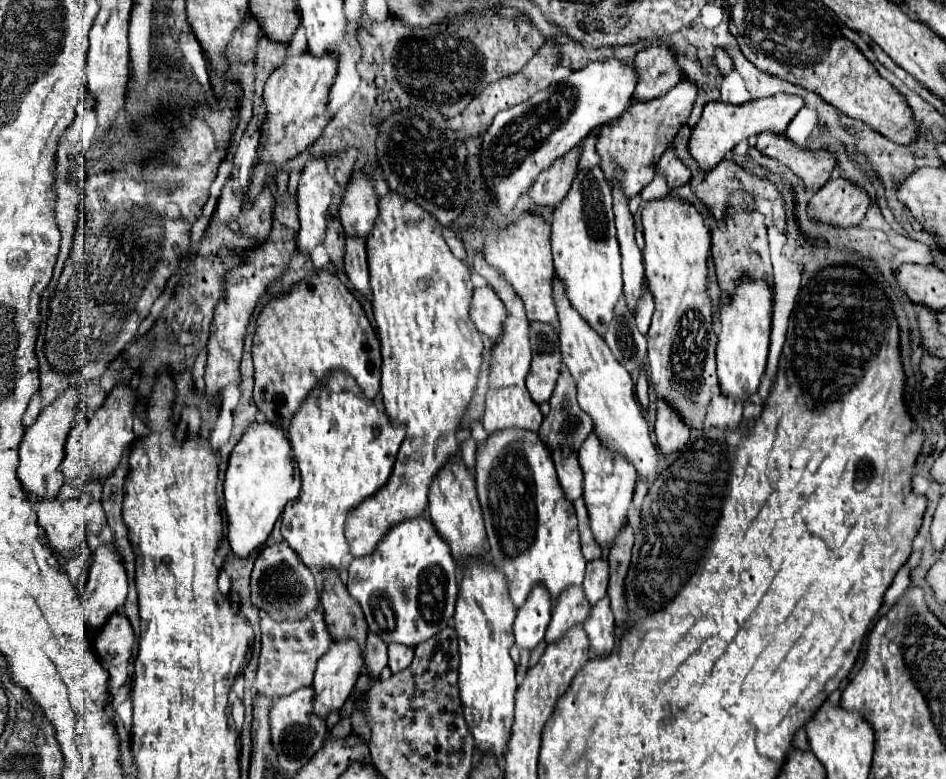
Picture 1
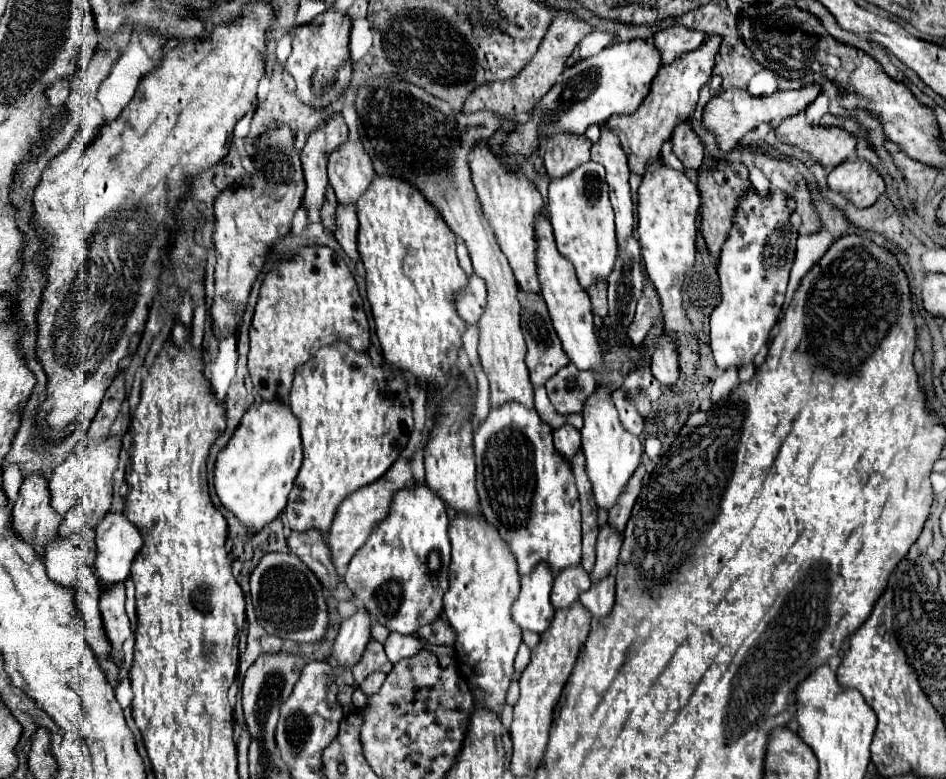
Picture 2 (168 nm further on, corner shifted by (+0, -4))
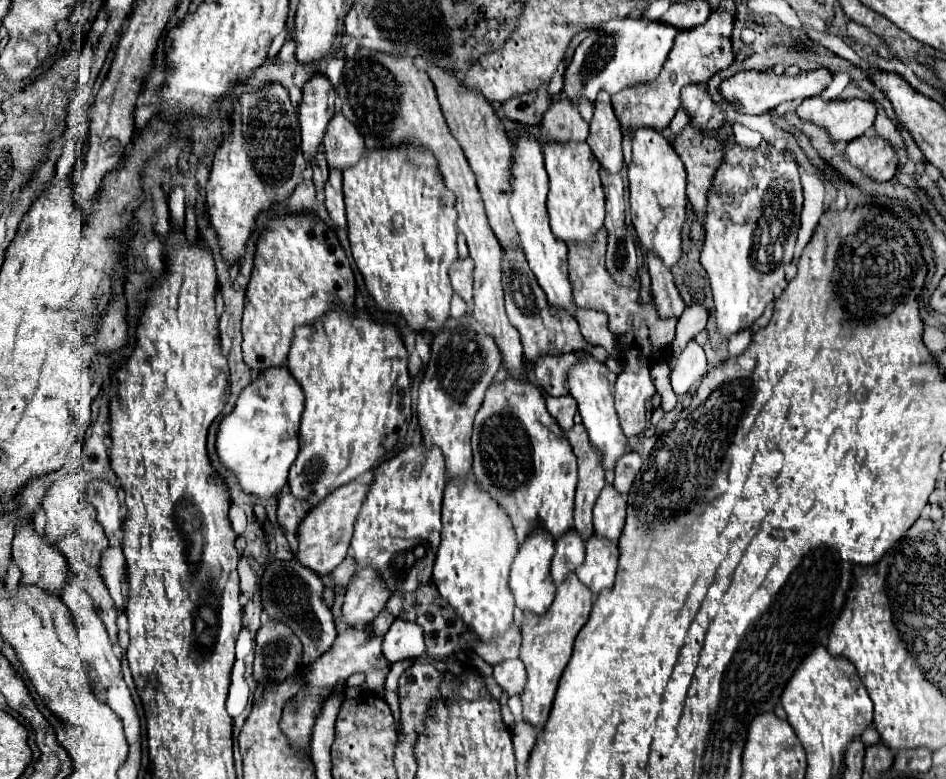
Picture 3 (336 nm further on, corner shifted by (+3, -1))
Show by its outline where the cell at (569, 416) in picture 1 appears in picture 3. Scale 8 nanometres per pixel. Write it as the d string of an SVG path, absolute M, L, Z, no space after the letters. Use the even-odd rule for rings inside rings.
M572 352L562 354L542 354L536 360L536 378L542 386L542 390L550 396L564 396L568 394L566 388L566 376L570 366L576 362L576 356Z

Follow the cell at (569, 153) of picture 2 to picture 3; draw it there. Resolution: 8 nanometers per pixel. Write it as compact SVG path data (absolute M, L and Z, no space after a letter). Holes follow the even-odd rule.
M556 100L544 116L542 132L544 140L584 142L588 136L588 122L570 100Z

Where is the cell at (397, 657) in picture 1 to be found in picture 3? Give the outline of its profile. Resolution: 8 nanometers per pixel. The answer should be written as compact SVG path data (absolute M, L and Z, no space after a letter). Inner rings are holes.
M396 618L390 630L384 634L382 652L388 662L400 662L406 658L426 656L426 646L422 638L422 626L416 622L406 622Z

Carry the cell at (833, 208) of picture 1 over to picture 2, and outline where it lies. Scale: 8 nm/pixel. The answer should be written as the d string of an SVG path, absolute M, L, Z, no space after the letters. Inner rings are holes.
M851 159L837 165L827 175L827 185L831 191L841 193L857 209L871 207L885 191L883 179L863 159Z

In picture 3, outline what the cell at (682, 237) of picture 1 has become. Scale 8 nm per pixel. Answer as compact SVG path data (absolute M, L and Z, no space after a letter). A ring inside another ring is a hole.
M638 128L632 138L632 162L628 166L628 188L630 188L630 210L636 236L644 250L650 250L662 258L662 262L672 268L682 256L682 226L686 220L686 170L672 148L672 144L654 128Z

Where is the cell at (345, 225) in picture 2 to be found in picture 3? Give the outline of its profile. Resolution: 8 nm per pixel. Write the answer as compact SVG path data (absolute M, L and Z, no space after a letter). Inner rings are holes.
M330 168L330 176L326 182L326 208L332 222L344 228L346 212L344 212L344 194L342 194L342 172L336 168Z

